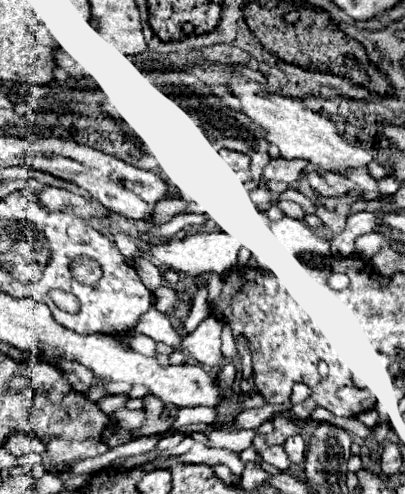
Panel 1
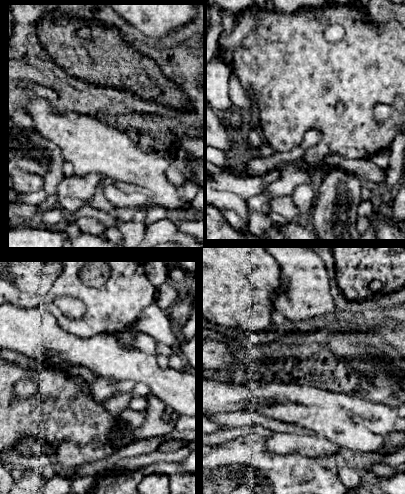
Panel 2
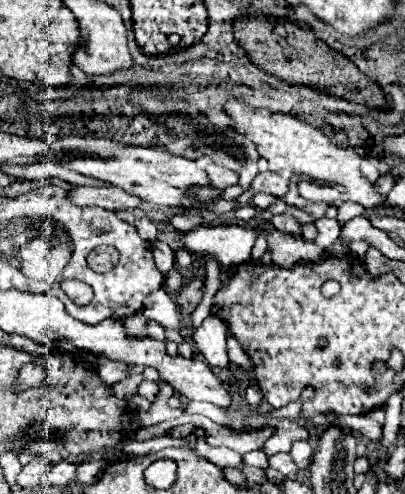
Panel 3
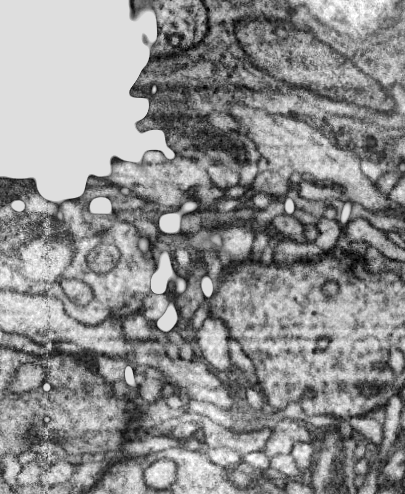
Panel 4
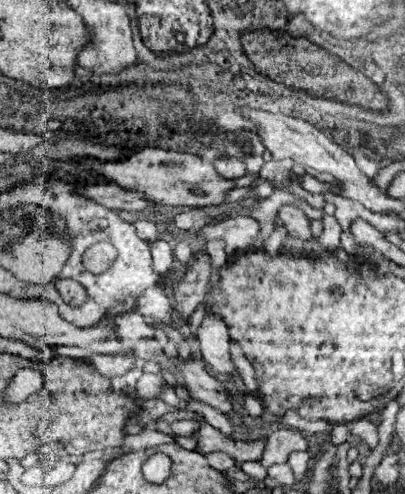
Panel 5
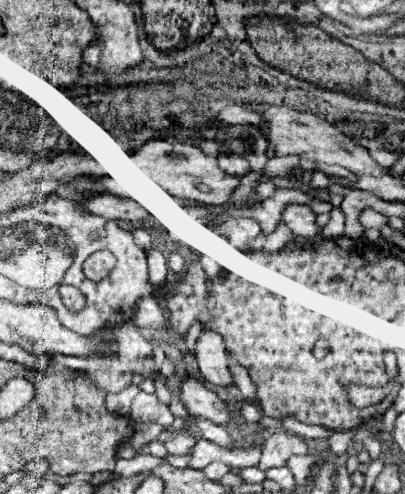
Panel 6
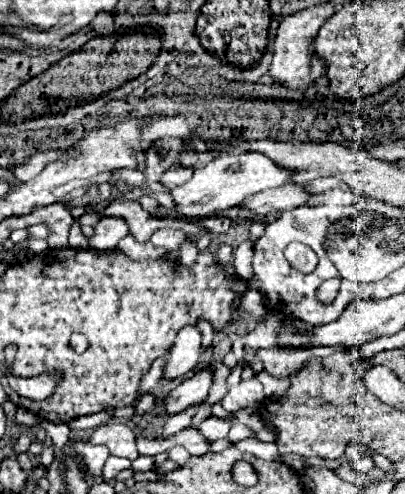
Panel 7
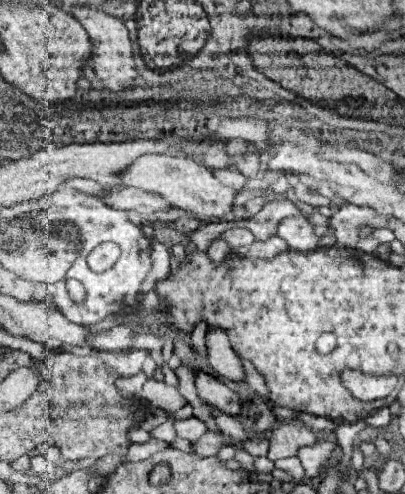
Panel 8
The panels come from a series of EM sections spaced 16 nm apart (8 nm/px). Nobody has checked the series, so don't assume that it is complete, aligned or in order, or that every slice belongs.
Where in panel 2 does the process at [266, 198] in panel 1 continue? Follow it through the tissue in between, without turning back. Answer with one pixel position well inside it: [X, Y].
[53, 216]

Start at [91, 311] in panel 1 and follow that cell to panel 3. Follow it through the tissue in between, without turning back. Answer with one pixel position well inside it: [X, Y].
[1, 243]

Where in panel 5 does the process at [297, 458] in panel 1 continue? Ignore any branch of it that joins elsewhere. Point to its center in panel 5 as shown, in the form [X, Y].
[301, 462]

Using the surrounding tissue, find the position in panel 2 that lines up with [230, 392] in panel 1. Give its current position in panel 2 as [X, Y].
[238, 138]

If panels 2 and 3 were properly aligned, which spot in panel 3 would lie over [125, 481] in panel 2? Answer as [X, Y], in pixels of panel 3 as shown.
[133, 466]

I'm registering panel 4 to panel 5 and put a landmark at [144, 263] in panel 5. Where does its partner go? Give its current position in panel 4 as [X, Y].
[146, 264]

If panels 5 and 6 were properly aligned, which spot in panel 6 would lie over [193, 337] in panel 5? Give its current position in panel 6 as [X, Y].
[189, 350]

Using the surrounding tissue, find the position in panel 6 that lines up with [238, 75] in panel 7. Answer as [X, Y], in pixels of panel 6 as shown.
[174, 63]

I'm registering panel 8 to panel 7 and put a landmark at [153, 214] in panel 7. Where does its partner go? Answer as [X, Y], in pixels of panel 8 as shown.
[251, 214]

